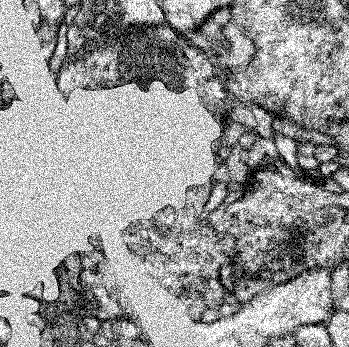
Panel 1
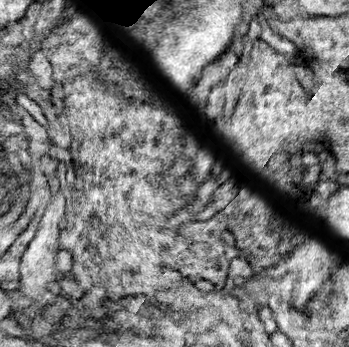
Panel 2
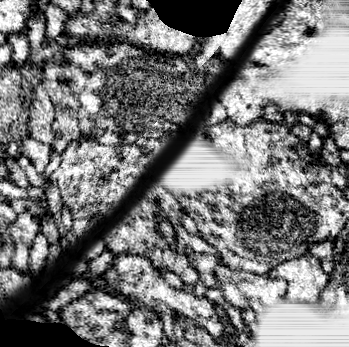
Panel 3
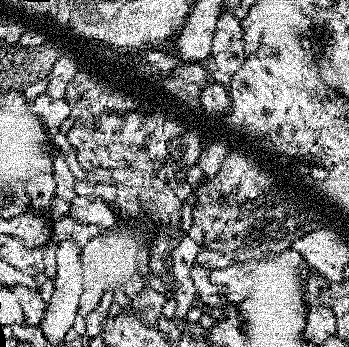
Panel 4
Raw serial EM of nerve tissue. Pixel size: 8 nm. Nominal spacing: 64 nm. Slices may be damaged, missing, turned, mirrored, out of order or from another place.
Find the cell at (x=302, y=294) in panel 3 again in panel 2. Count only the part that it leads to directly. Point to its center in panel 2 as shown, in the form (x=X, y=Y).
(x=313, y=266)

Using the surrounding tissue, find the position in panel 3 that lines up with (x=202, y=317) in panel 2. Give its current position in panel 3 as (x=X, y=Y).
(x=177, y=320)

